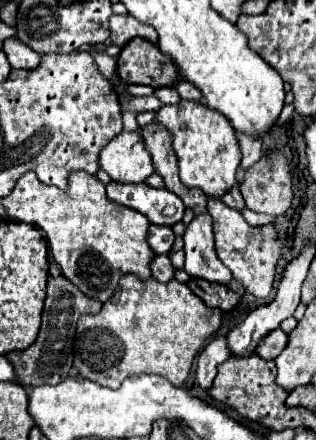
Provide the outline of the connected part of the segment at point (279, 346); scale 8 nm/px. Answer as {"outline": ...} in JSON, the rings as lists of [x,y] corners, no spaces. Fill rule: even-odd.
{"outline":[[[279,329],[279,331],[273,331],[273,335],[267,335],[267,339],[263,339],[263,343],[259,345],[259,351],[257,355],[261,359],[267,359],[267,361],[273,361],[279,357],[279,353],[285,349],[287,345],[287,339],[285,339],[285,333]]]}

